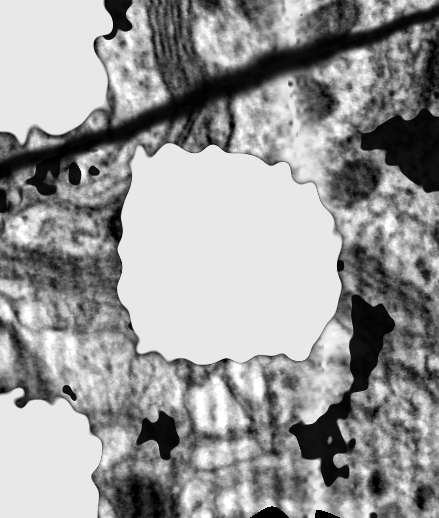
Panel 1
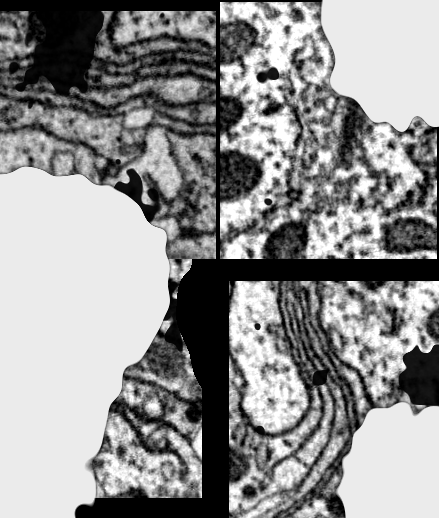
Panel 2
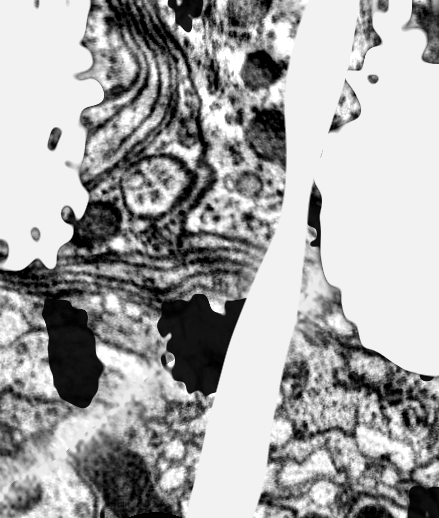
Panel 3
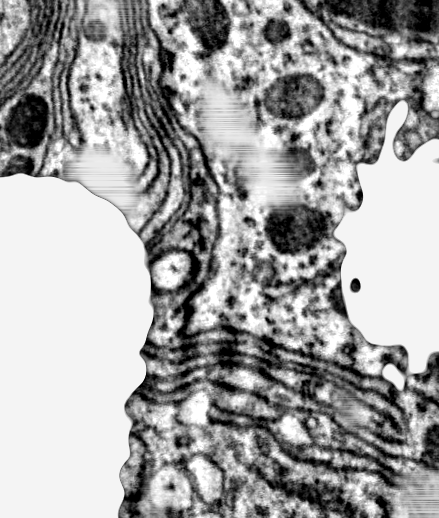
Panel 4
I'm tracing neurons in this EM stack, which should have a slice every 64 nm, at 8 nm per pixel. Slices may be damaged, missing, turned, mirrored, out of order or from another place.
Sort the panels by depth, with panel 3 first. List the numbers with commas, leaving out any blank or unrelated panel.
3, 4, 2, 1

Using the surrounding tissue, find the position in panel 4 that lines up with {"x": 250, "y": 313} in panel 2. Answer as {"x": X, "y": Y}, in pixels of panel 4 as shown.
{"x": 91, "y": 74}

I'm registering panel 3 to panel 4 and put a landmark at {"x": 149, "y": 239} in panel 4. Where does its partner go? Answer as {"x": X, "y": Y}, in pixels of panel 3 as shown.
{"x": 127, "y": 155}

